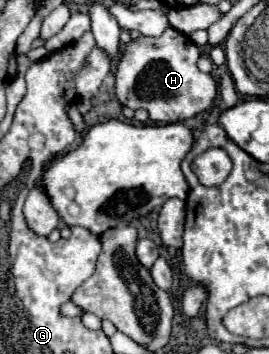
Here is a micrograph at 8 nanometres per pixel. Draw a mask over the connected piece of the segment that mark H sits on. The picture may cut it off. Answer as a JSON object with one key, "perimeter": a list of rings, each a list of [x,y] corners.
{"perimeter":[[[168,28],[156,40],[140,36],[126,46],[118,62],[116,96],[132,110],[146,108],[156,124],[188,120],[206,110],[216,98],[216,80],[196,68],[198,58],[196,44],[174,28]]]}

